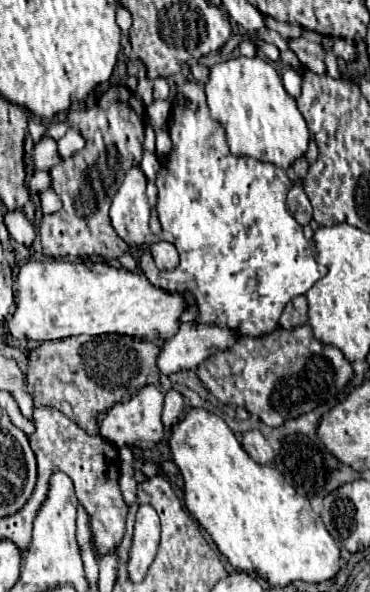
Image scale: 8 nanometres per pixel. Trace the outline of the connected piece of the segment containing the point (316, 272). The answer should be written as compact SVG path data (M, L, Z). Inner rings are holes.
M186 82L180 84L176 92L188 98L190 102L194 102L196 110L174 106L172 126L170 126L170 138L174 150L170 152L166 166L164 163L159 169L155 180L160 192L156 208L162 224L162 234L156 236L150 232L148 226L150 204L146 198L146 176L136 166L126 174L122 186L118 188L112 200L112 208L110 208L112 226L128 246L150 246L158 240L168 240L178 248L180 264L174 270L158 270L150 252L144 252L138 264L142 274L154 286L166 292L180 292L180 294L190 290L200 310L198 322L228 326L232 330L238 330L240 336L268 334L274 328L278 328L278 318L284 306L294 296L306 294L328 270L316 262L312 244L304 238L302 226L286 210L286 194L292 186L286 172L274 164L264 164L250 156L234 156L228 150L226 134L220 122L214 120L208 110L202 84Z

